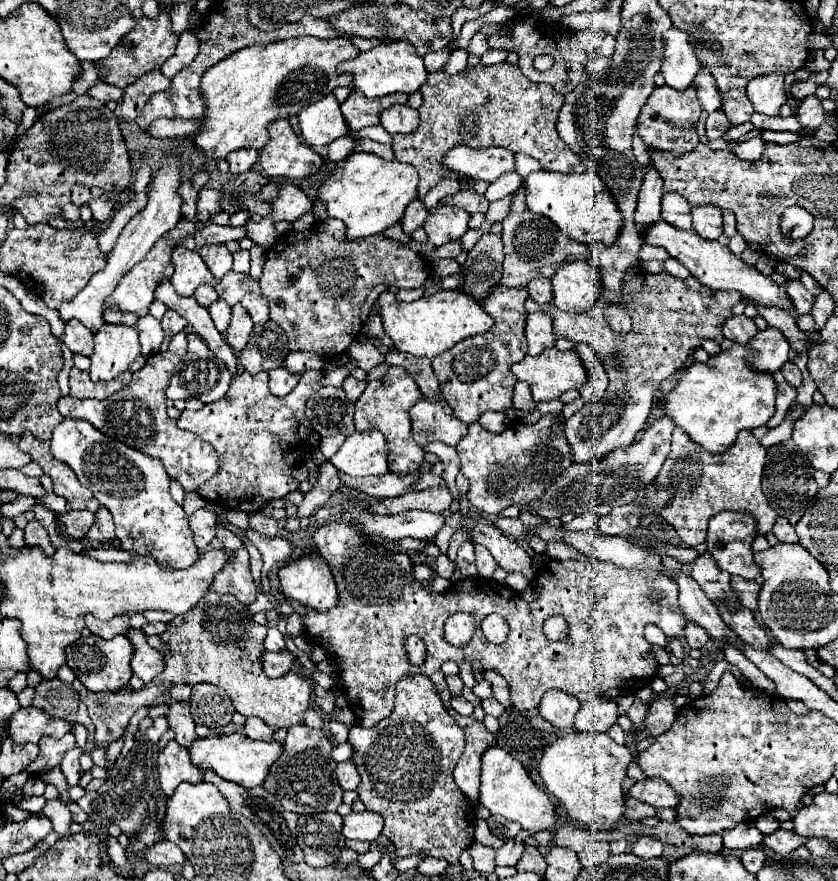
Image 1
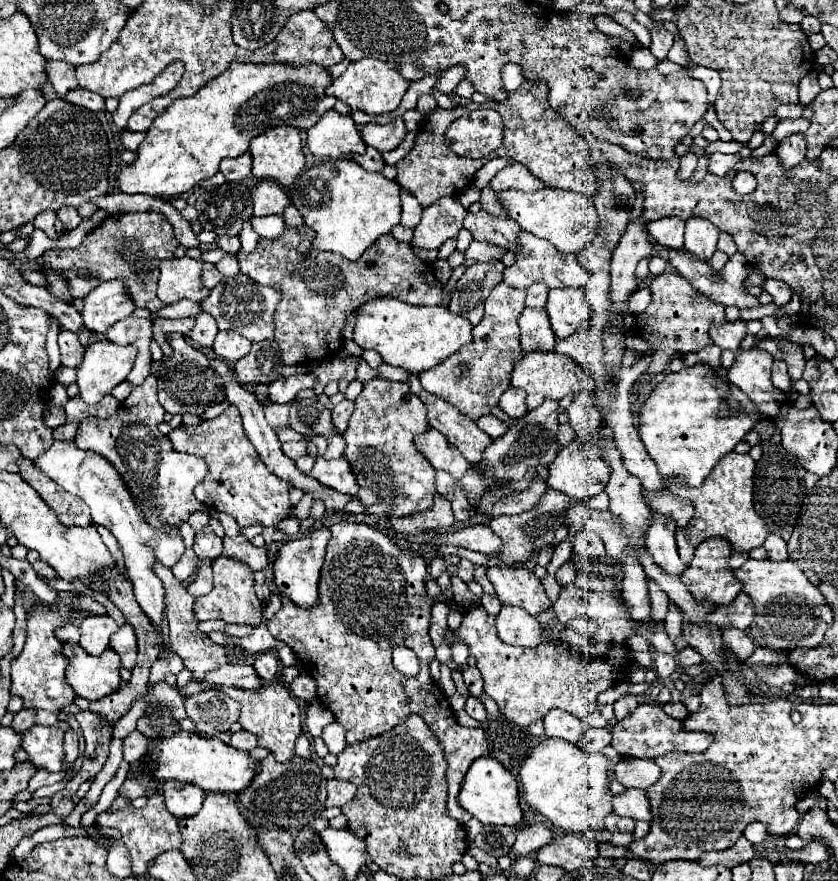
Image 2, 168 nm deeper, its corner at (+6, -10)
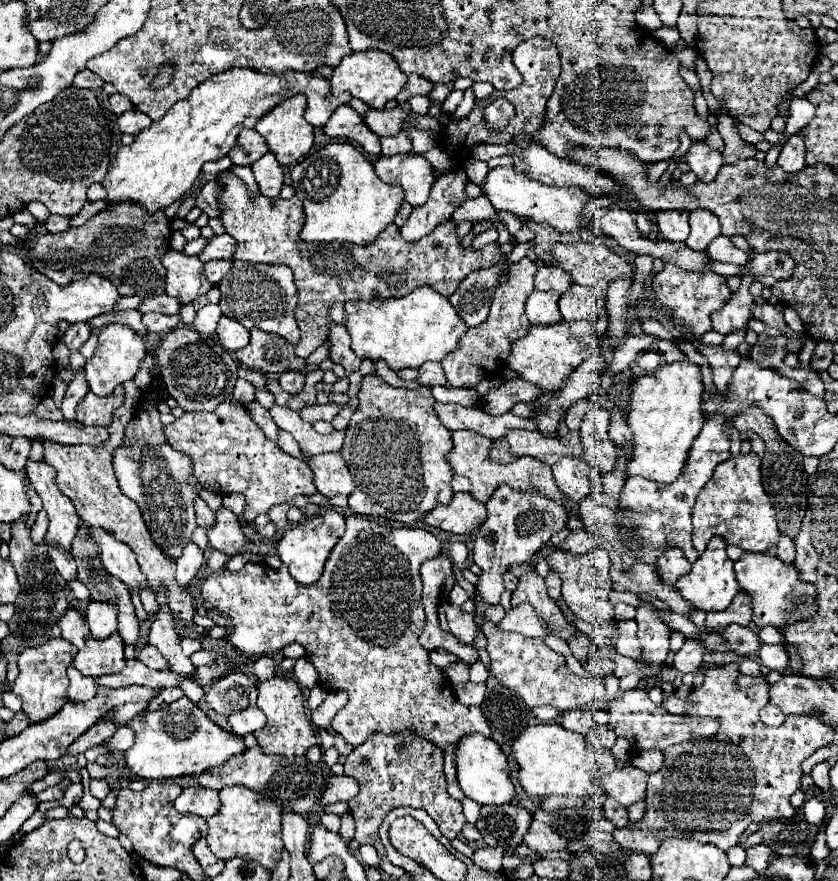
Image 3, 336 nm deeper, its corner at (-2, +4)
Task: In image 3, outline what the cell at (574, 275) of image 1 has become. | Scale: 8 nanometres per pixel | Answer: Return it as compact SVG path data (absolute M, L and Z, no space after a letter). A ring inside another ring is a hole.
M572 284L560 298L560 314L564 320L586 320L594 326L594 336L604 336L608 330L606 294L594 288Z

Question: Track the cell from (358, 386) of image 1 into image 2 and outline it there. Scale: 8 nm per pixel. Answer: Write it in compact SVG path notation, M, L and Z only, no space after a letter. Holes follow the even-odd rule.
M342 400L338 406L334 406L334 410L332 410L332 422L340 430L340 434L346 430L348 420L352 416L352 410L354 410L354 402L352 400Z

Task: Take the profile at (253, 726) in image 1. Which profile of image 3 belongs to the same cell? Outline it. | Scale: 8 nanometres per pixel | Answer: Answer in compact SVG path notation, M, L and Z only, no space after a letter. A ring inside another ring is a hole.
M248 706L244 710L234 712L228 718L228 724L232 726L232 732L234 734L244 736L244 734L250 734L250 732L256 732L256 730L264 728L266 716L264 716L264 712L258 706Z

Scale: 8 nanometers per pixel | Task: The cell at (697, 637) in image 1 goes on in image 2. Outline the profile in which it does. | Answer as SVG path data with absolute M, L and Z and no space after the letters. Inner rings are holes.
M690 646L678 652L678 662L680 662L682 666L692 666L692 664L700 664L702 660L704 660L704 658L702 658L702 654L700 654L698 650L690 648Z

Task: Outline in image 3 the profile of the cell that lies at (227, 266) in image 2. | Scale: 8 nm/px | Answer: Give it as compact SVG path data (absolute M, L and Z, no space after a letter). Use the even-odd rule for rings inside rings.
M228 234L222 236L212 236L208 240L208 244L204 246L204 250L198 254L198 258L202 262L210 262L210 260L232 260L234 256L234 238Z

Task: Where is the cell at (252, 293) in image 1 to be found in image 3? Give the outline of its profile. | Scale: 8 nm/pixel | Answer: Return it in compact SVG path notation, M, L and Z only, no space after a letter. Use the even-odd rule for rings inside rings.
M236 260L228 276L218 284L218 288L222 290L220 308L224 316L230 316L248 330L260 328L264 332L272 332L290 340L292 346L298 344L300 330L294 320L298 296L290 268L286 268L284 264L252 264Z

